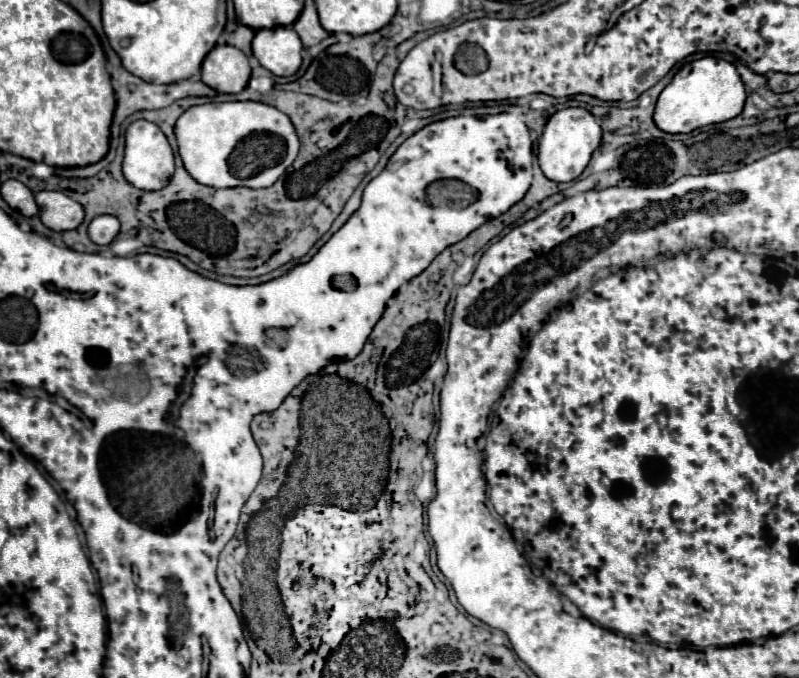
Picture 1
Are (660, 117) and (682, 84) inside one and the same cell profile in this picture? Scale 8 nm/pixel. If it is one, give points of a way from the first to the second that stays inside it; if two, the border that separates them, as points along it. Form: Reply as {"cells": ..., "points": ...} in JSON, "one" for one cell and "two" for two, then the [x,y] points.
{"cells":"one","points":[[666,101]]}

